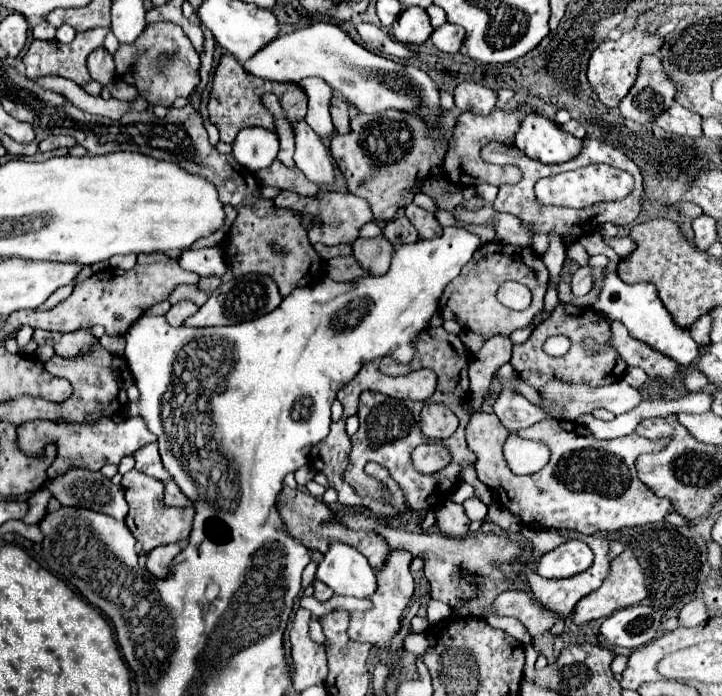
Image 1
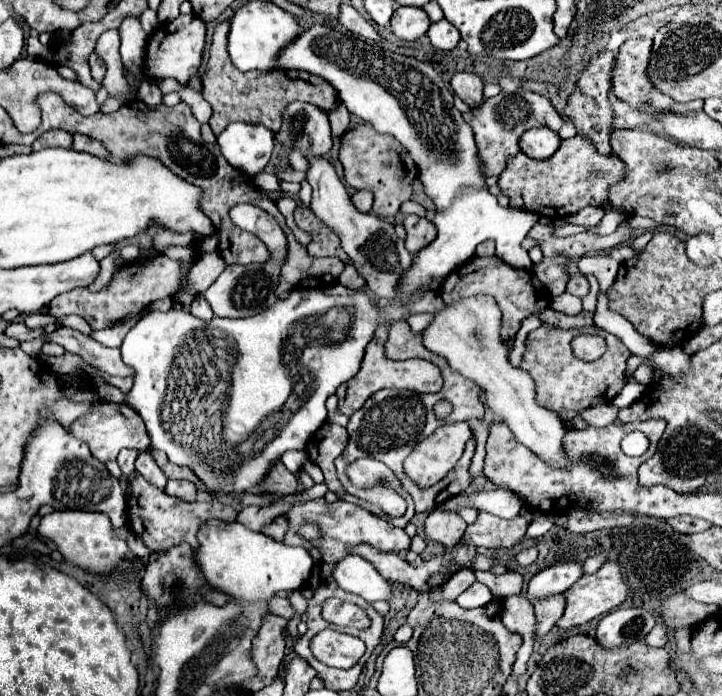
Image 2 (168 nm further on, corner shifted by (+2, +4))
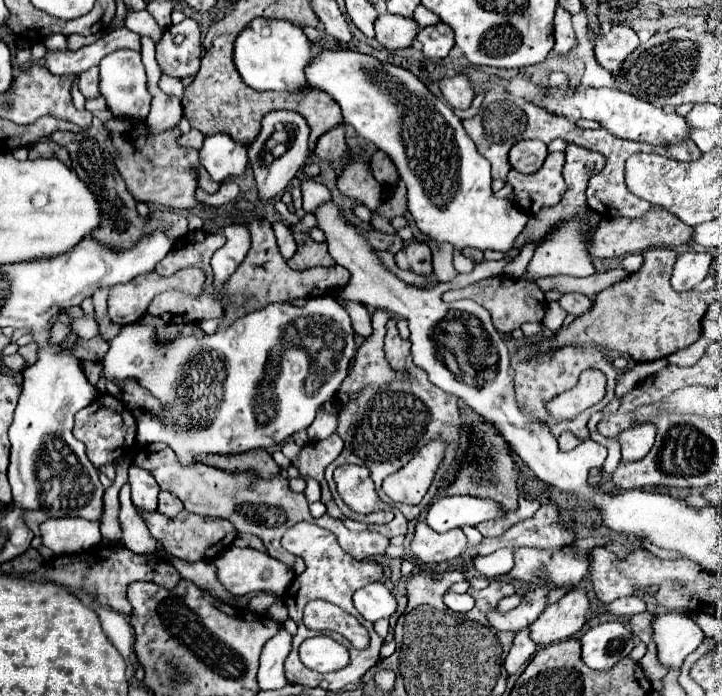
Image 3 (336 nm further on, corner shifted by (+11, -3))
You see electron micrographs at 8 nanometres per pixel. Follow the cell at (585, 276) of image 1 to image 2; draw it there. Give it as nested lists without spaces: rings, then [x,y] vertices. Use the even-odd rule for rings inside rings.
[[[574,275],[574,277],[570,277],[566,291],[572,293],[572,295],[576,295],[576,297],[584,297],[584,295],[588,293],[588,279],[586,279],[584,275]]]

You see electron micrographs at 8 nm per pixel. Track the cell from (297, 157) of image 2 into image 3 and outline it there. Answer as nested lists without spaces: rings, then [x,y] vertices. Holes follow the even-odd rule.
[[[311,178],[301,180],[301,192],[303,192],[303,210],[309,214],[313,214],[319,208],[319,204],[327,204],[331,200],[331,192]]]

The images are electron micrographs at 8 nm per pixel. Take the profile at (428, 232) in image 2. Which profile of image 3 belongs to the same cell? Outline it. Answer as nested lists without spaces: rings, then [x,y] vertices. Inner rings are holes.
[[[415,242],[415,244],[409,244],[409,246],[401,248],[395,254],[395,262],[401,270],[411,270],[411,272],[421,274],[421,276],[429,276],[433,272],[431,250],[423,242]]]

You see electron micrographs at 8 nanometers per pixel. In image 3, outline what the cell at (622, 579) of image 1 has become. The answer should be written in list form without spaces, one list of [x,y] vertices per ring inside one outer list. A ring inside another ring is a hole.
[[[573,588],[559,602],[547,606],[541,616],[529,626],[531,640],[539,646],[567,640],[575,636],[587,618],[589,598],[585,590]]]

